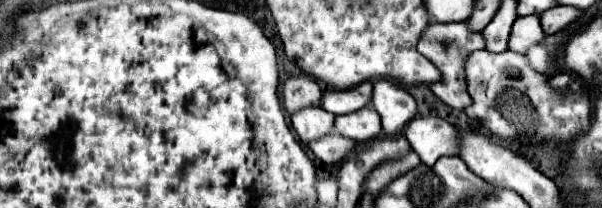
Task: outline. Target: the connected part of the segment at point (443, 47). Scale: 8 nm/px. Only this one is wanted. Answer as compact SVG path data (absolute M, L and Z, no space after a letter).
M455 22L455 24L431 24L425 32L423 38L417 44L417 50L429 58L443 74L441 82L437 84L429 84L429 88L433 90L433 94L437 98L441 98L447 106L457 108L457 110L465 110L471 104L471 96L467 94L467 78L465 78L465 70L463 70L463 62L467 60L467 54L475 52L475 50L483 50L485 42L483 42L483 34L475 34L473 30L469 30L467 22Z

